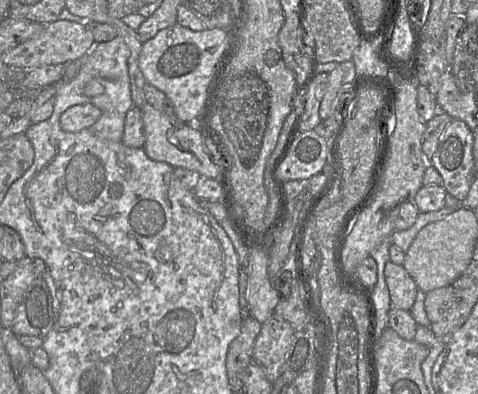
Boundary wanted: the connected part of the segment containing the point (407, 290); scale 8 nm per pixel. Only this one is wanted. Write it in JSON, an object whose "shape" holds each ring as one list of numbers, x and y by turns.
{"shape":[[388,261,384,275,390,292,391,307,410,311,419,288,408,271,404,266]]}

